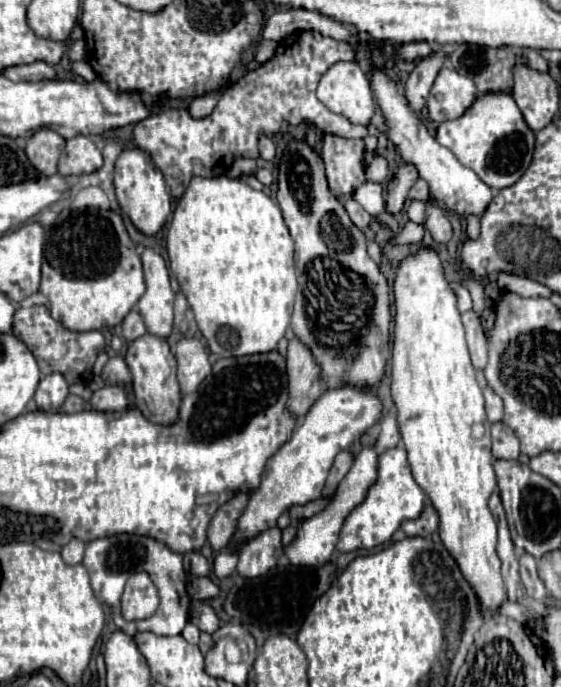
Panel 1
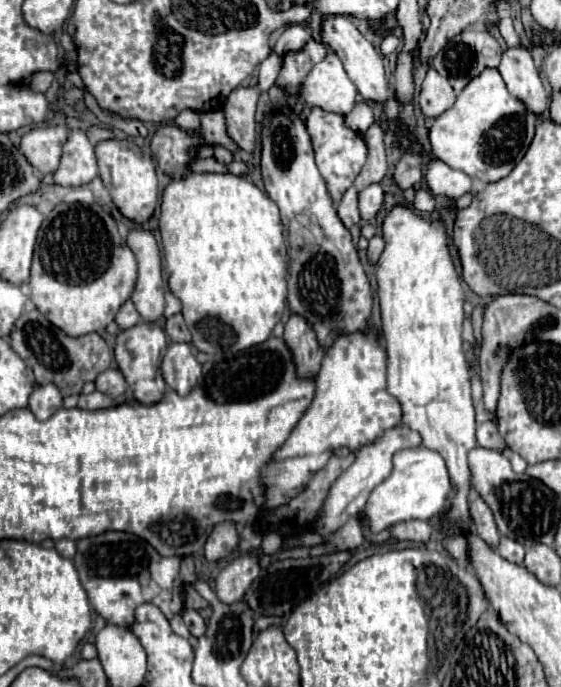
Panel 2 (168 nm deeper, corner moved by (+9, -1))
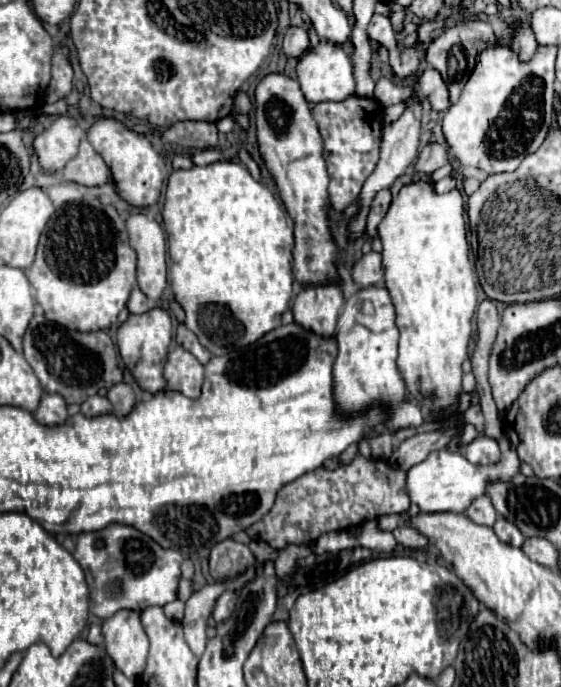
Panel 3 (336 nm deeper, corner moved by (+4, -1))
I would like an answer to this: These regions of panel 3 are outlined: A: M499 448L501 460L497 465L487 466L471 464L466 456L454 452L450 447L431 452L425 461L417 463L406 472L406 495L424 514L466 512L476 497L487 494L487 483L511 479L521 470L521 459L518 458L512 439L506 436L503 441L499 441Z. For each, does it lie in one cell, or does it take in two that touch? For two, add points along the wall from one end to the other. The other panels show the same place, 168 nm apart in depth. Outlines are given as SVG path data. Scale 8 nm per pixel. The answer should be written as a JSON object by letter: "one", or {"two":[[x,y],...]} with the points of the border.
{"A":"one"}

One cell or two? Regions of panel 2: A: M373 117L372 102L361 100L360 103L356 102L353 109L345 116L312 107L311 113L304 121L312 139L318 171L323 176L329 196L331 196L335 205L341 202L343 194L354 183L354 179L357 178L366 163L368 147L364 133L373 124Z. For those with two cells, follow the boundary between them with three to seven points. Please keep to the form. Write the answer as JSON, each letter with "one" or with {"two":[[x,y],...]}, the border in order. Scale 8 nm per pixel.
{"A":{"two":[[344,116],[344,121],[354,131],[363,134]]}}

